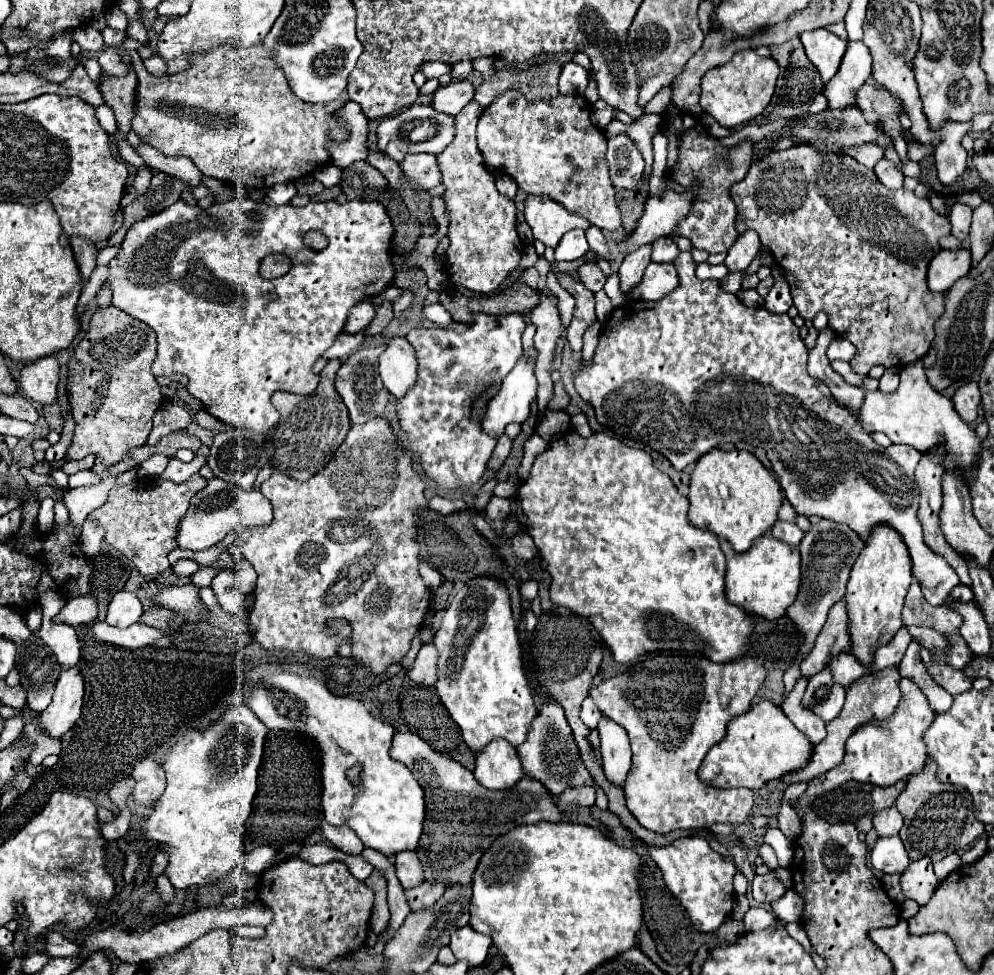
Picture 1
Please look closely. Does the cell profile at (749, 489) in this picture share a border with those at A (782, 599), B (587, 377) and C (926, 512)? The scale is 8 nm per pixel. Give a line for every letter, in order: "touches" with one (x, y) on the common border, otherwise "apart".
A: touches (742, 551)
B: touches (778, 484)
C: apart

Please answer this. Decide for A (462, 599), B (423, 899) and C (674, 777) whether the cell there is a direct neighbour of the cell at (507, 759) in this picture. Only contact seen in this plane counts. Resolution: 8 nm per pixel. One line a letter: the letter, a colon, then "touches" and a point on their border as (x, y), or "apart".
A: touches (493, 740)
B: apart
C: apart

